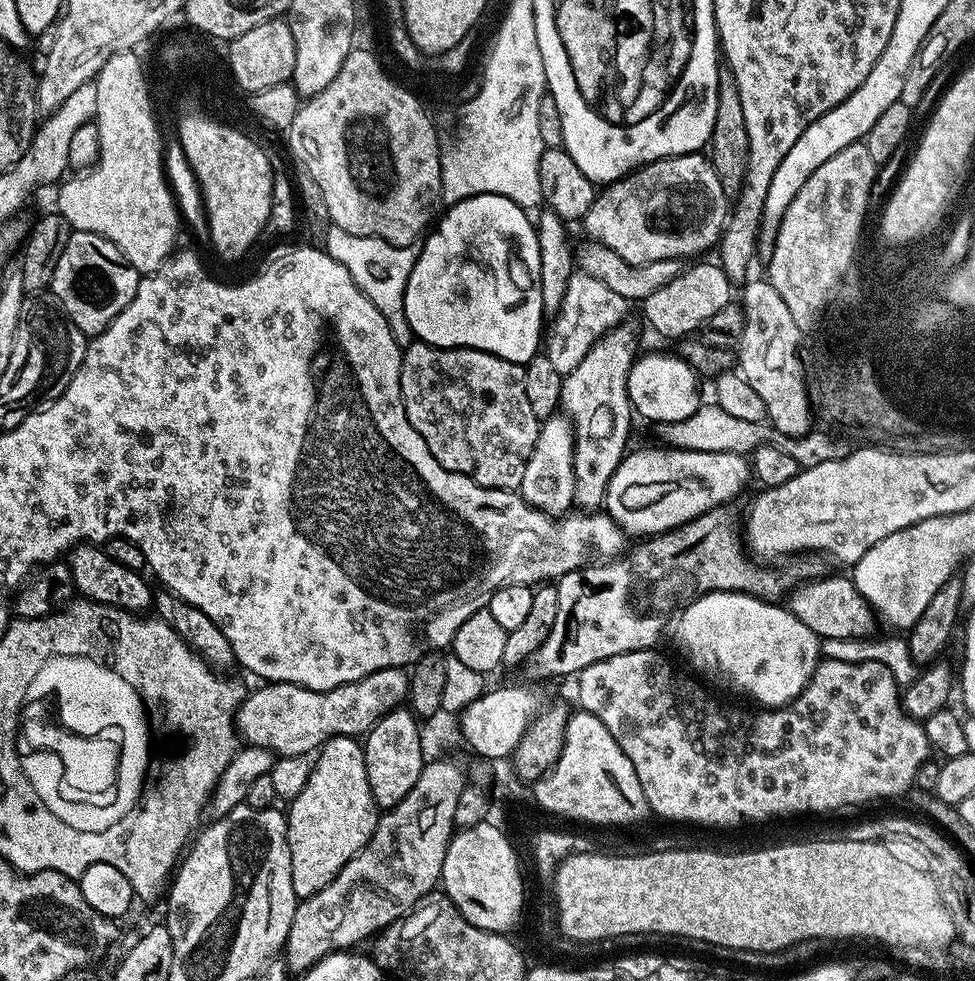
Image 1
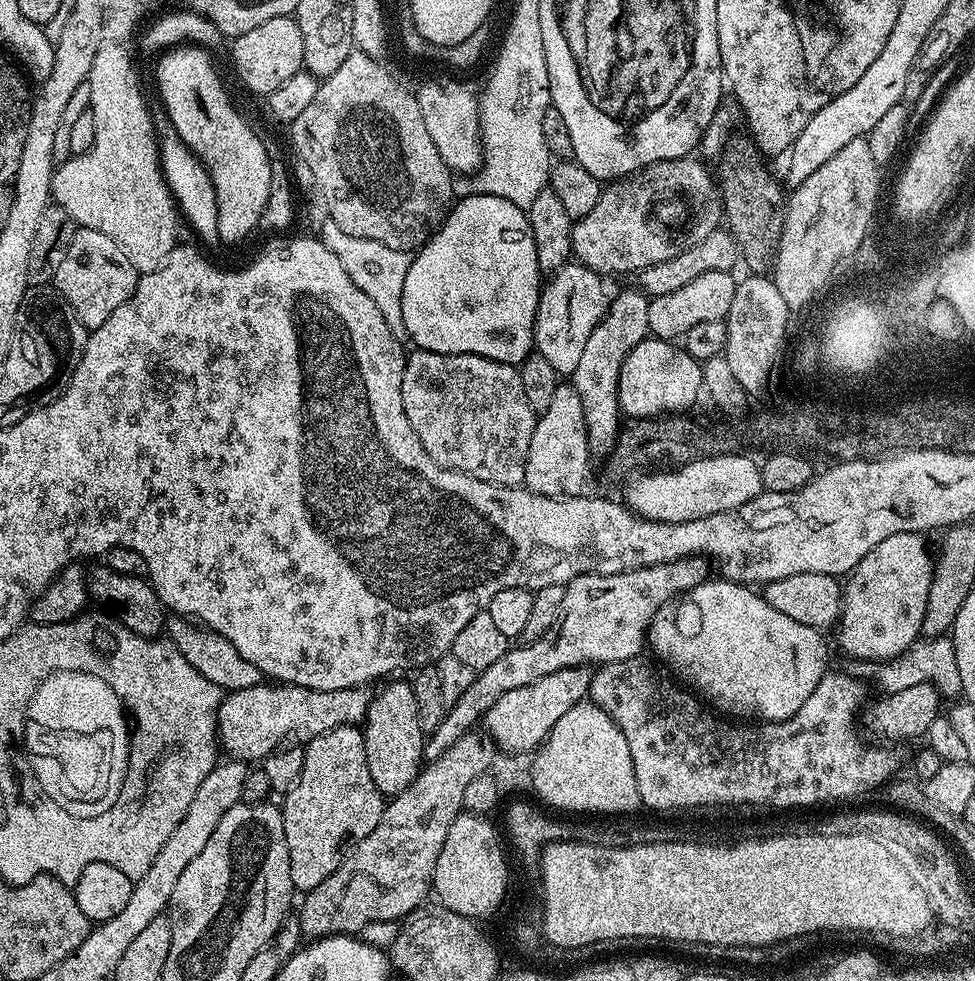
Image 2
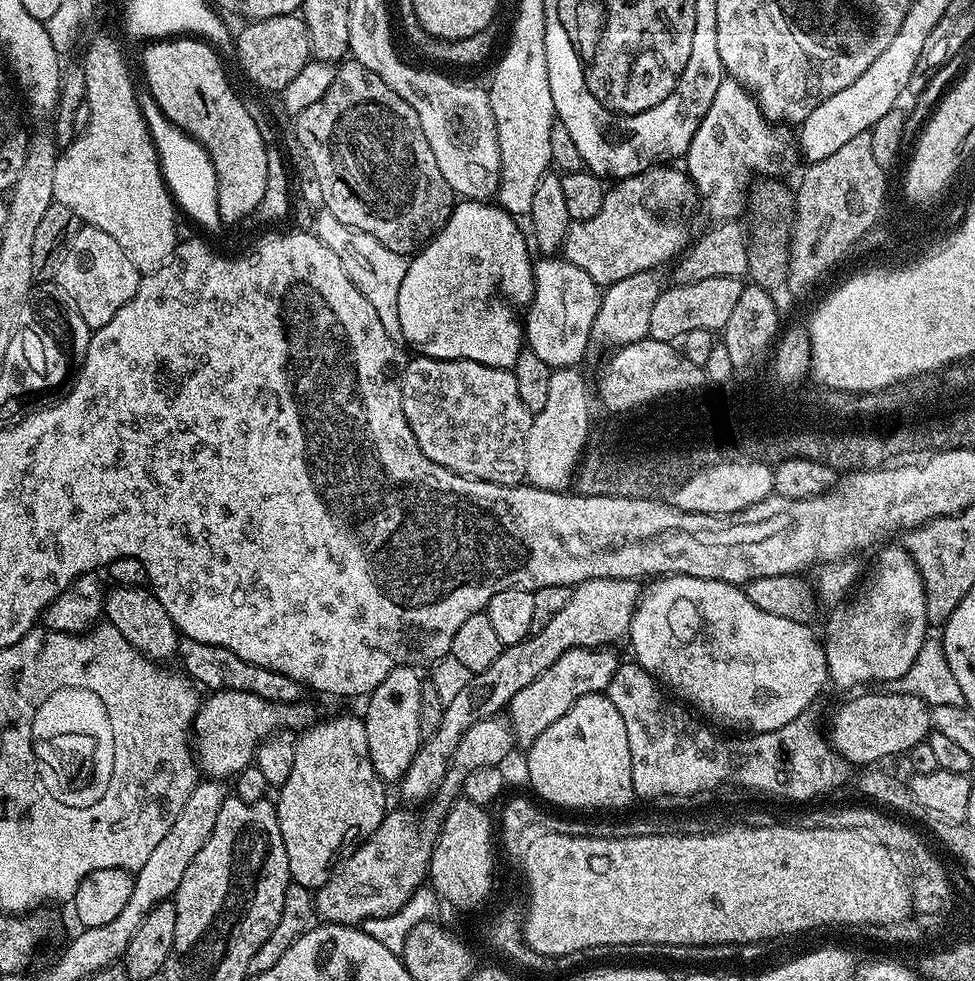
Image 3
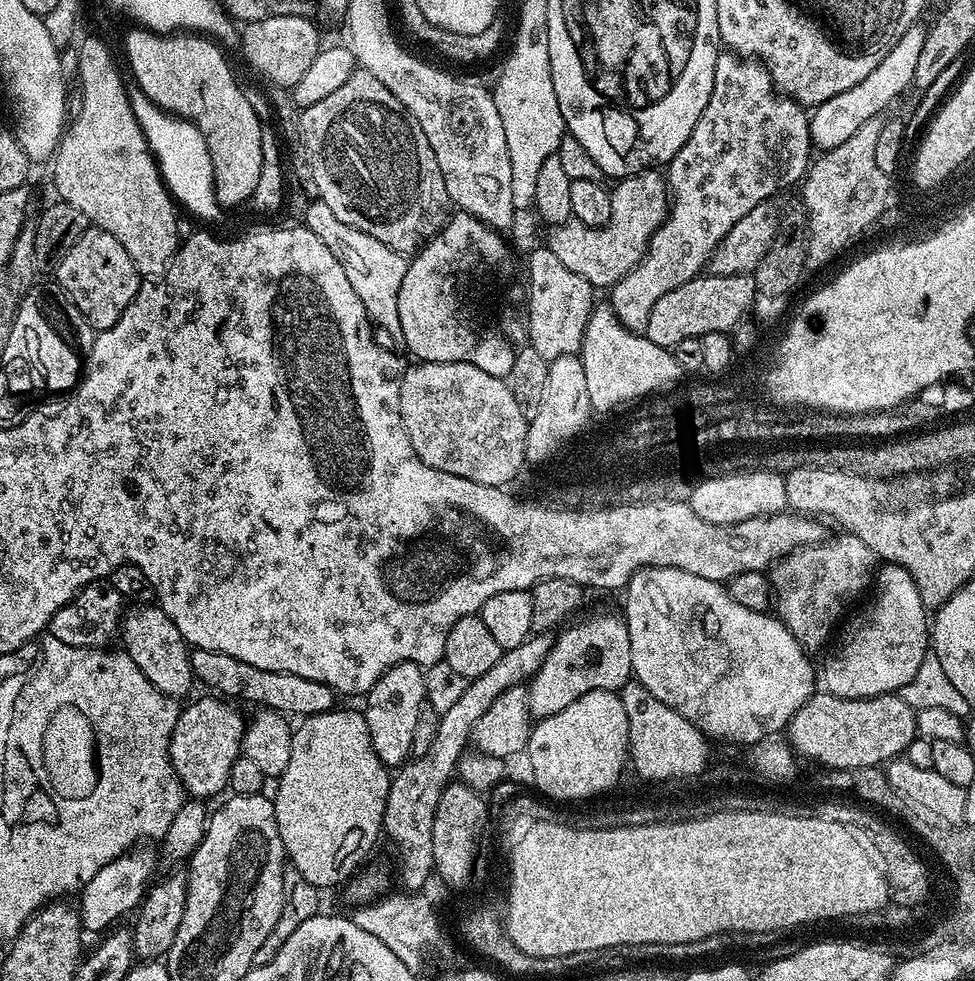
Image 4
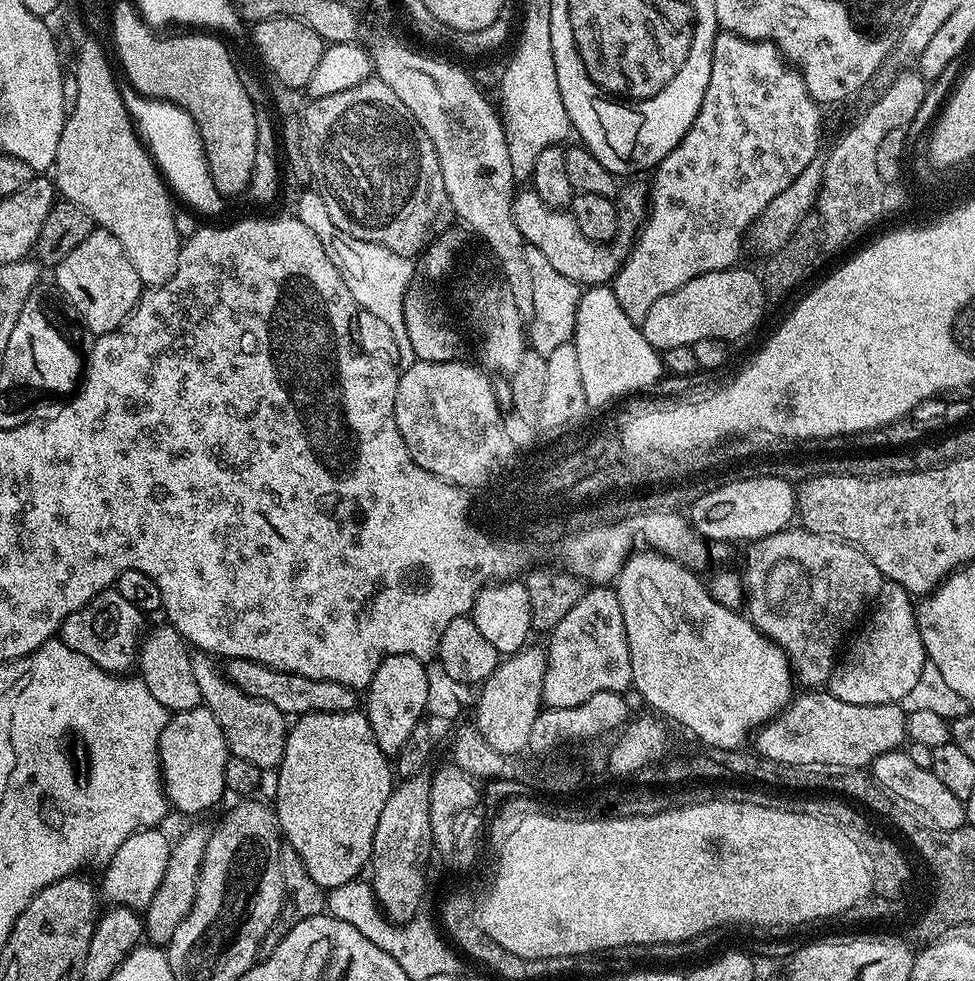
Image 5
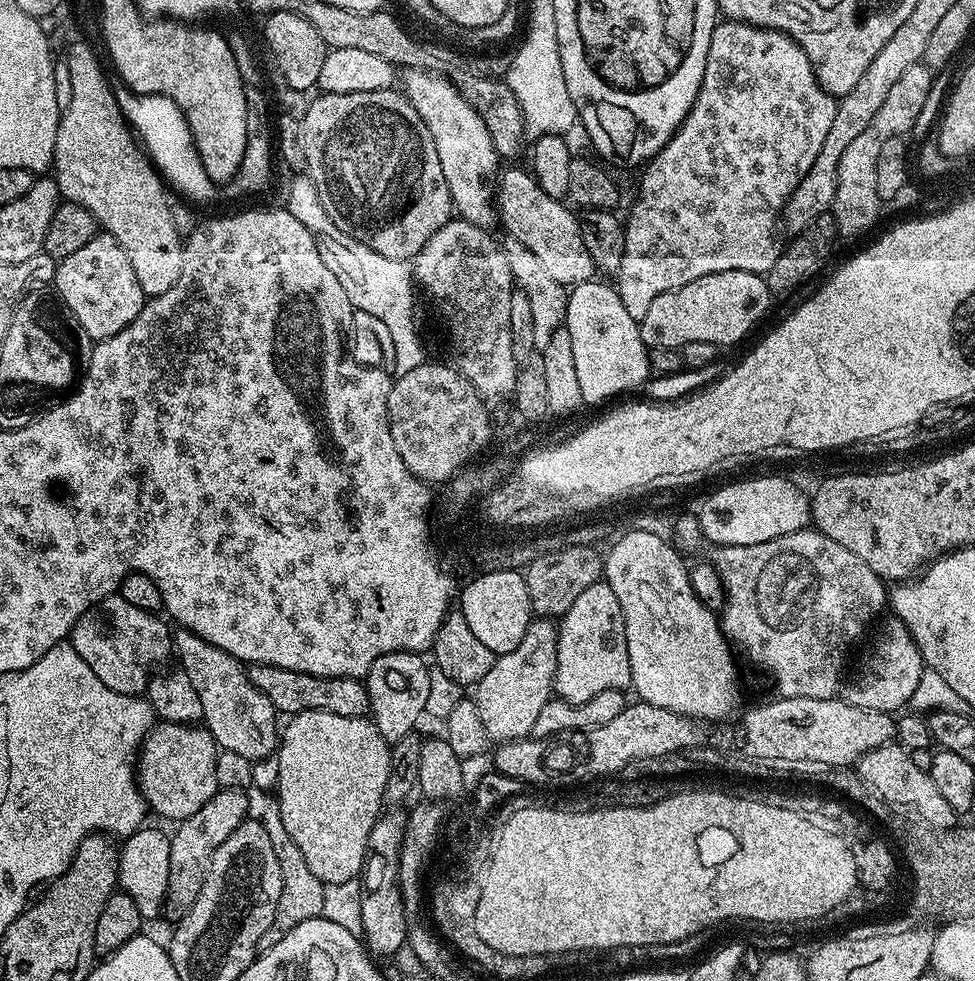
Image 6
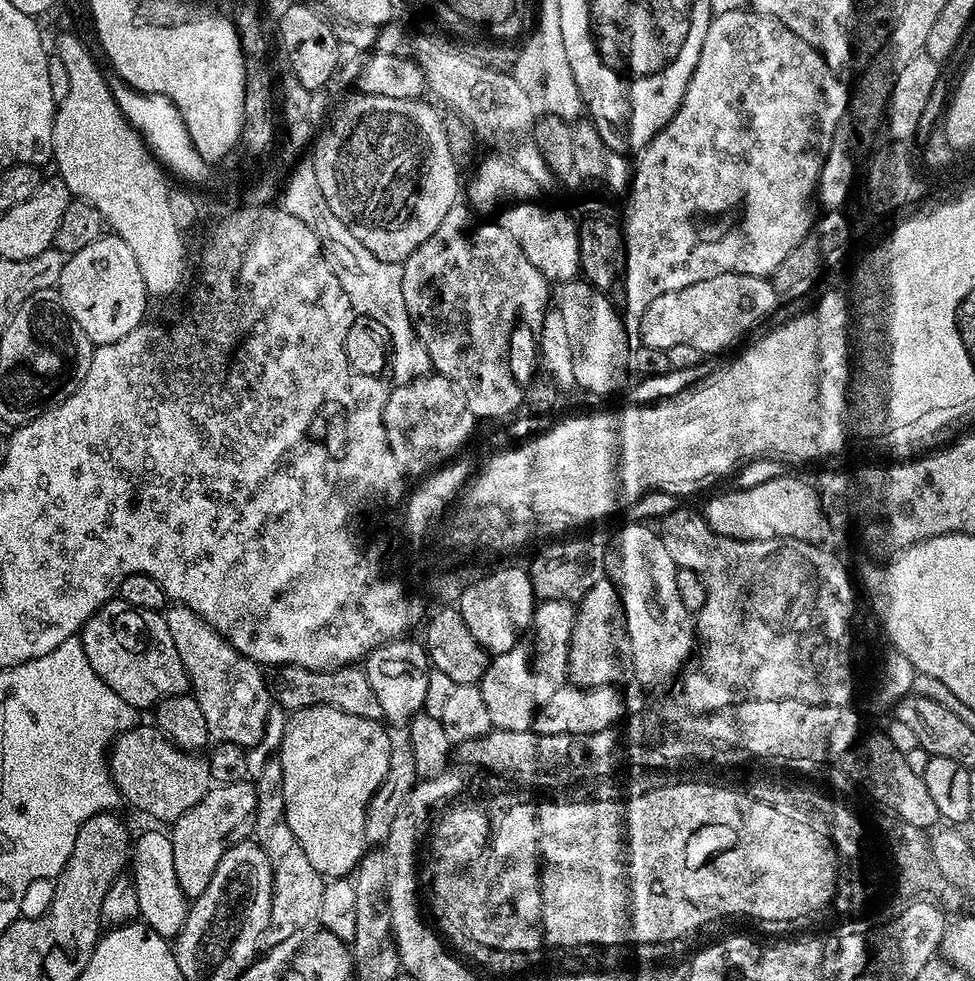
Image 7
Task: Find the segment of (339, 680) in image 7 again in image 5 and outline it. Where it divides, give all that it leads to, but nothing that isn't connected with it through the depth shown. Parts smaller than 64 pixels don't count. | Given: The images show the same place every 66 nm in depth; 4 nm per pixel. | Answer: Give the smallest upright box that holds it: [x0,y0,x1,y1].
[222,658,358,718]

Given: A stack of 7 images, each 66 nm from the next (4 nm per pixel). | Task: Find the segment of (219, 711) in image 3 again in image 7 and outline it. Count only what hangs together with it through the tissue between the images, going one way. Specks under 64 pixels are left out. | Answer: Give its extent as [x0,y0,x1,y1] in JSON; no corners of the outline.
[108,726,214,822]

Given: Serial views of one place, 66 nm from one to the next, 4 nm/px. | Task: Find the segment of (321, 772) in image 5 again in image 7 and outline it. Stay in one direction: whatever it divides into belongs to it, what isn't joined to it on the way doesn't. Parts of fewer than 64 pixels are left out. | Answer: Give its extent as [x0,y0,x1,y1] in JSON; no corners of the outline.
[278,706,394,878]

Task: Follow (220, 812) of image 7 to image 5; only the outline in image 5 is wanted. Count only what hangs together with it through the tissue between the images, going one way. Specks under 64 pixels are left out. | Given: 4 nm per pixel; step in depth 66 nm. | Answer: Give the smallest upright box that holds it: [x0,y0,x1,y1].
[142,824,212,946]

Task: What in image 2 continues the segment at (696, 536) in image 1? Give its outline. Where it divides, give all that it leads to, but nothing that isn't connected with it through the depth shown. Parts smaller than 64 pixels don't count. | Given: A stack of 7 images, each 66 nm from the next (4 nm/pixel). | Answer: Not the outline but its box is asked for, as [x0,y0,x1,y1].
[424,558,709,762]

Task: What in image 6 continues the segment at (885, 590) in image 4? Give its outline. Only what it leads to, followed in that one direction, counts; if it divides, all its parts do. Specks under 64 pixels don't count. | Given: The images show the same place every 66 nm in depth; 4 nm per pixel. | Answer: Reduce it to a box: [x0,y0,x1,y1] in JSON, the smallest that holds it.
[842,622,925,713]

